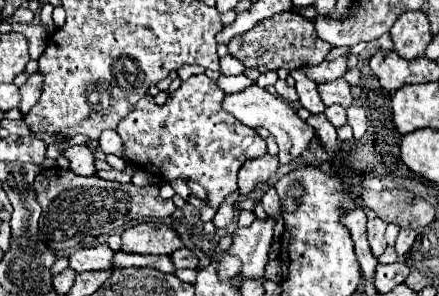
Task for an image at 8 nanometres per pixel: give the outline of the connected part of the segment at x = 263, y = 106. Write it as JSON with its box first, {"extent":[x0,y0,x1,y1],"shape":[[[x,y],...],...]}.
{"extent":[222,85,314,165],"shape":[[[250,85],[238,93],[232,93],[232,95],[224,95],[222,109],[226,109],[240,123],[244,123],[252,129],[256,129],[256,127],[268,129],[276,137],[276,143],[280,147],[280,155],[278,155],[280,165],[294,161],[308,147],[308,143],[314,139],[314,129],[306,121],[302,121],[286,101],[282,101],[276,95],[270,95],[266,89],[260,89],[258,85]]]}

